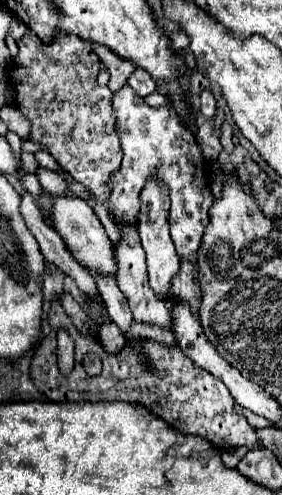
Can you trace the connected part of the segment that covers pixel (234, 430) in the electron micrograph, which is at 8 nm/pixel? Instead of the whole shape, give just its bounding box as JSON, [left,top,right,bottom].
[30,298,260,450]

